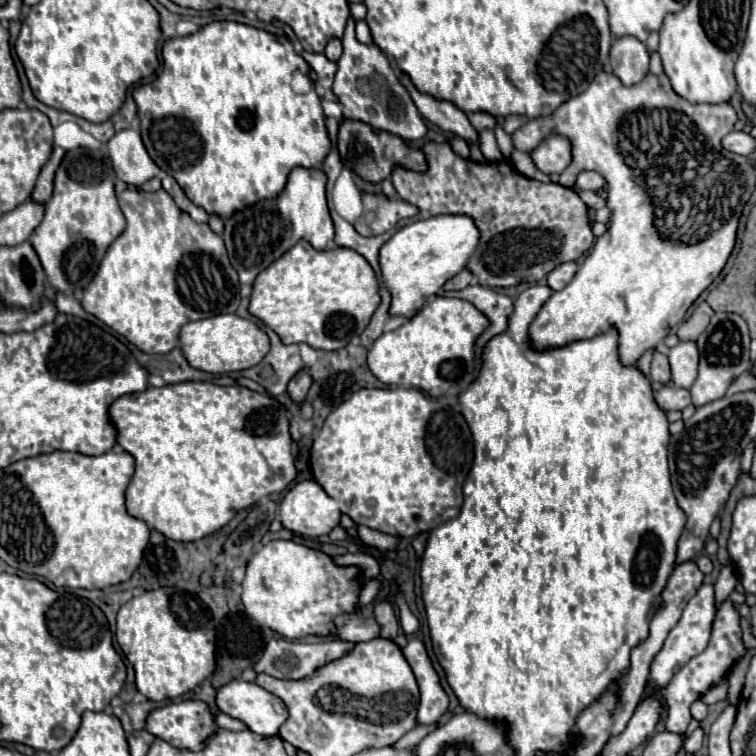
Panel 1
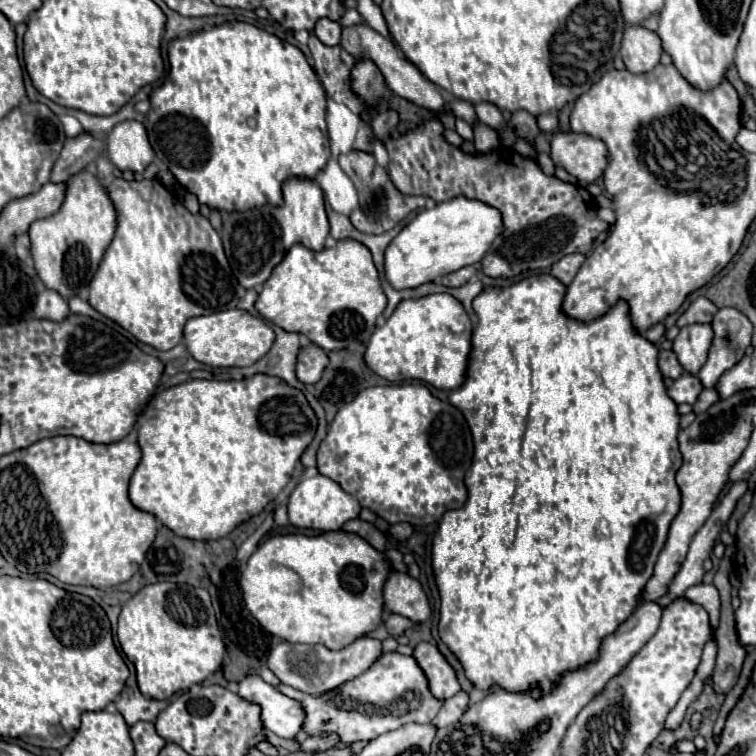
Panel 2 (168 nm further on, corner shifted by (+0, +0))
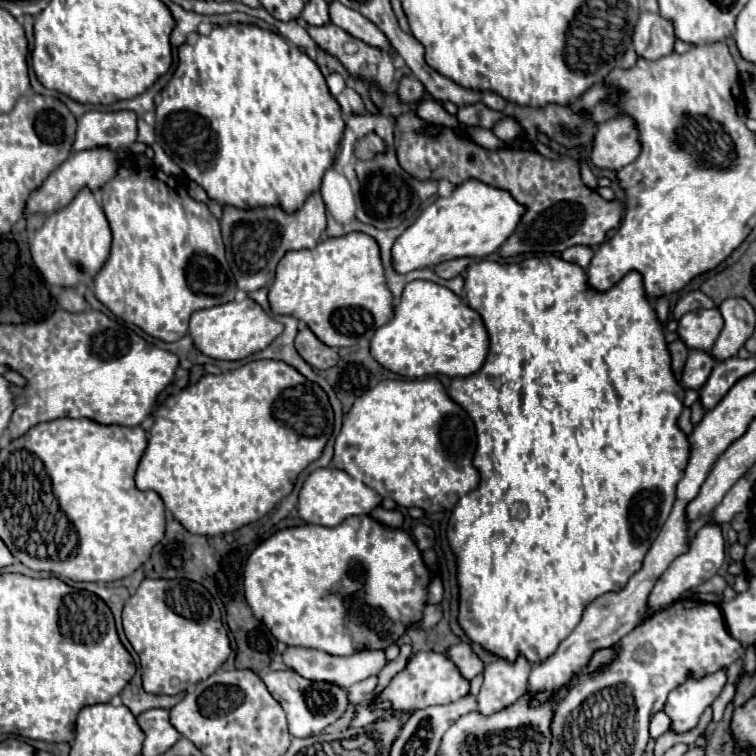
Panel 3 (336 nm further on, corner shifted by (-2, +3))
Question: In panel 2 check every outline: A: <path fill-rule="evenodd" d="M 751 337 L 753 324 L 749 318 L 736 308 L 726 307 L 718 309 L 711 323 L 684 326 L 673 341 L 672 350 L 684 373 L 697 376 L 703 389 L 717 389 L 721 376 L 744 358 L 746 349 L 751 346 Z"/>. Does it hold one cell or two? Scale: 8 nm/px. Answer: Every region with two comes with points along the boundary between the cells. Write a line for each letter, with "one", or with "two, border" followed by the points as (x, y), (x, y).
A: two, border (711, 323), (711, 342), (707, 349), (706, 359), (699, 368), (697, 375)

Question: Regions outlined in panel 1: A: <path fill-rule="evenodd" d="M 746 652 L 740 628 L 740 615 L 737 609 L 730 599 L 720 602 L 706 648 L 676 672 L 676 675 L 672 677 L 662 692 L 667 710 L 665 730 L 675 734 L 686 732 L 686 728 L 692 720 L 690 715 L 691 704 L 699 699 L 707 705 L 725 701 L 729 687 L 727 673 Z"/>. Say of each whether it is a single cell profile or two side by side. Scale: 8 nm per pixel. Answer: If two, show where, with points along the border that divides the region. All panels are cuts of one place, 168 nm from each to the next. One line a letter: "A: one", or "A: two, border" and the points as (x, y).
A: two, border (727, 675), (724, 675), (714, 683), (700, 698)

